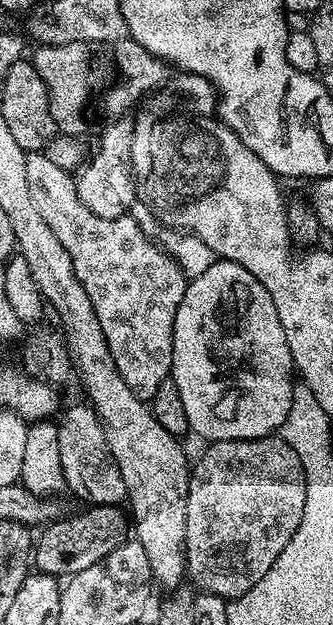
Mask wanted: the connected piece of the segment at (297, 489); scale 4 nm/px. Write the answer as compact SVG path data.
M280 435L250 440L215 440L192 465L187 494L187 534L185 535L185 567L194 589L217 595L226 602L237 600L267 570L271 562L283 554L283 546L291 542L291 534L299 530L305 501L305 475L299 454L287 446Z

